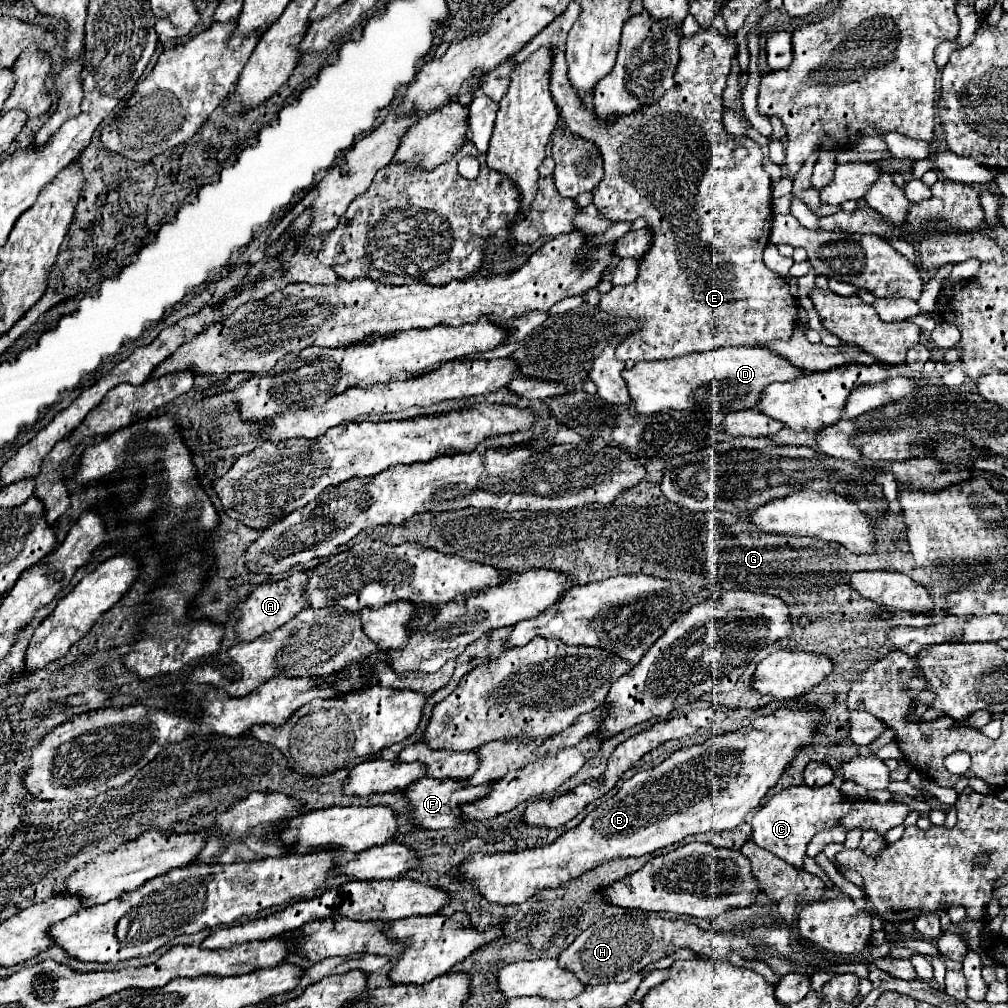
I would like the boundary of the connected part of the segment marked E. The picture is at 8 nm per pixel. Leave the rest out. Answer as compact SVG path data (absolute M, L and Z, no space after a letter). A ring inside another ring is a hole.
M708 29L708 31L700 31L696 35L690 37L680 37L680 61L678 67L674 71L674 81L676 85L672 89L666 91L666 95L662 99L658 99L654 105L650 107L642 107L640 111L626 115L626 117L618 117L610 127L600 127L596 121L596 115L592 111L586 111L580 105L580 97L572 91L568 77L566 77L566 59L564 53L560 49L552 49L552 69L550 69L550 93L552 99L560 111L562 121L566 123L566 127L580 135L586 141L592 141L604 161L604 177L602 183L598 183L598 187L594 189L594 205L598 209L606 211L608 219L614 221L634 221L638 217L644 217L648 223L648 229L652 233L652 245L650 249L644 253L644 257L640 259L640 267L638 267L638 277L634 283L622 285L622 287L612 287L606 295L602 295L600 299L600 309L618 317L618 319L634 319L640 321L640 329L636 333L630 333L618 347L616 347L616 359L618 361L654 361L654 359L672 359L676 355L688 355L688 353L698 353L698 351L708 351L708 349L716 349L716 347L726 346L750 346L755 347L758 344L765 344L773 340L789 341L792 335L792 327L796 323L796 299L790 295L788 291L788 283L784 277L772 273L764 261L762 261L762 251L768 245L770 239L770 207L772 207L772 191L770 191L770 177L762 167L762 153L760 153L760 145L754 143L750 137L736 137L730 135L724 127L722 121L722 91L726 85L726 77L732 69L732 61L738 55L738 45L736 45L736 35L722 35L716 29ZM744 145L748 149L748 157L744 163L734 163L730 159L730 153L734 147Z

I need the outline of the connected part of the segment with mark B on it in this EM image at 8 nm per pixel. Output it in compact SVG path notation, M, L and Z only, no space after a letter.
M802 697L802 703L796 709L780 707L768 717L758 717L754 725L748 725L744 729L726 735L716 735L700 745L682 747L680 751L664 759L658 767L640 771L630 779L626 779L614 795L606 797L594 811L590 811L582 819L578 827L566 831L554 843L538 849L520 851L520 853L492 853L492 855L476 853L462 863L460 871L466 879L472 879L478 885L480 893L492 903L502 903L502 905L524 903L538 889L564 885L566 881L596 867L604 859L640 857L656 849L668 847L672 843L678 843L684 837L694 833L734 829L744 821L748 811L760 805L768 789L776 785L776 781L782 777L782 773L794 761L794 757L814 741L814 737L818 735L818 723L822 719L824 719L824 707L806 701Z

